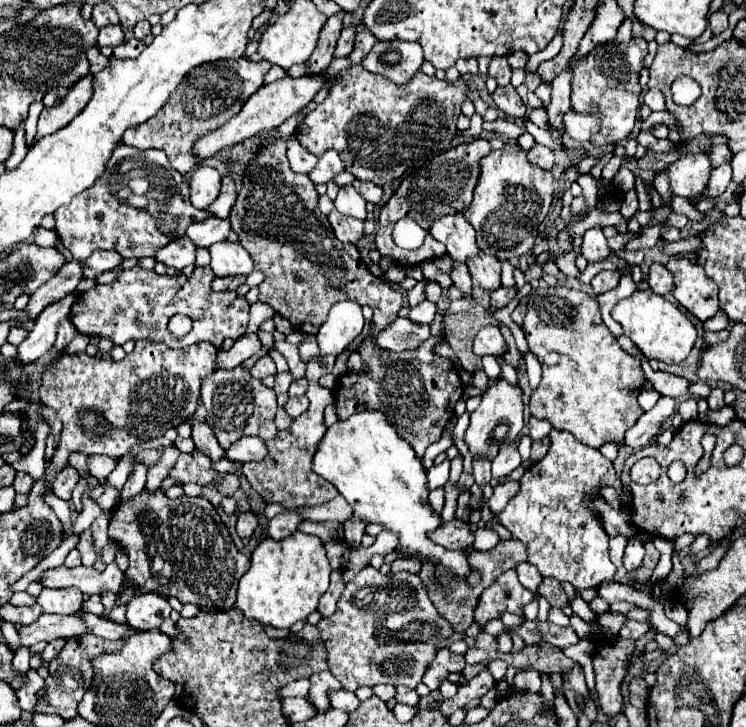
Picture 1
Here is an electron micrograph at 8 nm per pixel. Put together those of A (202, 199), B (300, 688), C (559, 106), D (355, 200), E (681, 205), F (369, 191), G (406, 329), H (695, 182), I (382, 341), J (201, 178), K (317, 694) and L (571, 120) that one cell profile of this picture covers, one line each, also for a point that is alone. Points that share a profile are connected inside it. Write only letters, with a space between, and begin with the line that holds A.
A J
B
C
D
E
F
G I
H
K
L

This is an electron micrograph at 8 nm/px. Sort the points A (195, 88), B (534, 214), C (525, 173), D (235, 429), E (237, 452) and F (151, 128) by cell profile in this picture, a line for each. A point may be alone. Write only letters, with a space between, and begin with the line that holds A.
A F
B C
D
E

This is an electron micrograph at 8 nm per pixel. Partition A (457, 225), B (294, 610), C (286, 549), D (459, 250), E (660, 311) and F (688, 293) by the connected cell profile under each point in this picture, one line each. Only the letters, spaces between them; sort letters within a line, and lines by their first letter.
A D
B C
E
F

